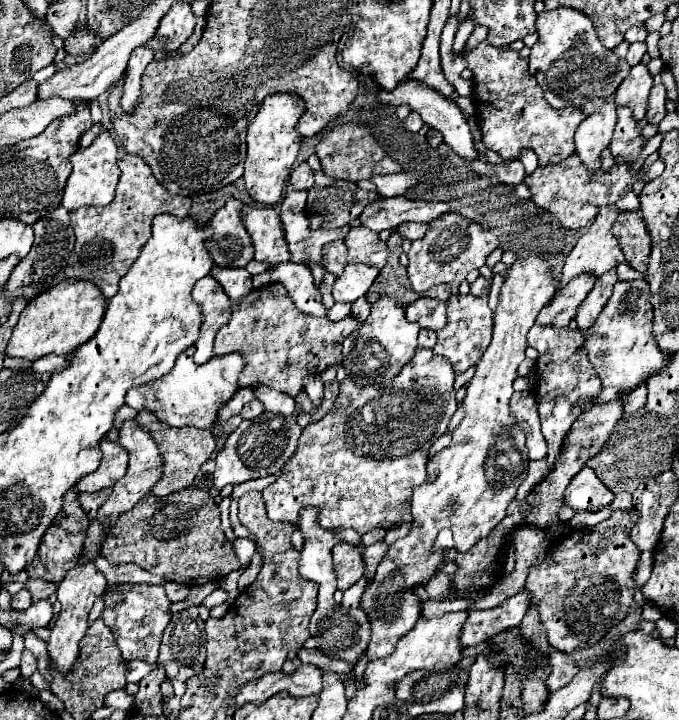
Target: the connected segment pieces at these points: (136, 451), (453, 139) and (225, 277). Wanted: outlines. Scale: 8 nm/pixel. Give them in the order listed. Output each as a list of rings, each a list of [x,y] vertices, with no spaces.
[[[131,419],[125,421],[119,429],[119,445],[129,453],[129,465],[127,465],[127,473],[123,479],[117,481],[117,485],[113,485],[113,493],[107,497],[107,501],[99,507],[97,513],[97,521],[103,525],[105,533],[111,533],[111,527],[115,525],[115,521],[127,513],[129,509],[133,509],[133,505],[143,499],[151,485],[155,485],[155,481],[159,481],[161,477],[161,457],[159,457],[159,449],[155,445],[155,441],[151,441],[151,435],[145,433],[143,429],[139,429],[139,425]]]
[[[403,81],[397,85],[397,89],[393,89],[391,93],[389,91],[379,91],[377,95],[377,103],[379,105],[391,105],[391,107],[401,107],[401,105],[409,105],[411,111],[417,111],[423,119],[425,125],[429,125],[431,129],[437,129],[443,133],[445,137],[445,143],[463,159],[477,159],[477,149],[473,147],[473,135],[471,135],[471,129],[469,129],[469,123],[467,119],[463,117],[461,109],[457,107],[455,101],[443,97],[439,91],[423,85],[421,81]]]
[[[213,267],[211,269],[211,277],[215,277],[225,293],[229,295],[229,299],[239,301],[239,297],[245,297],[253,285],[251,285],[251,275],[247,269],[235,269],[235,267]]]

